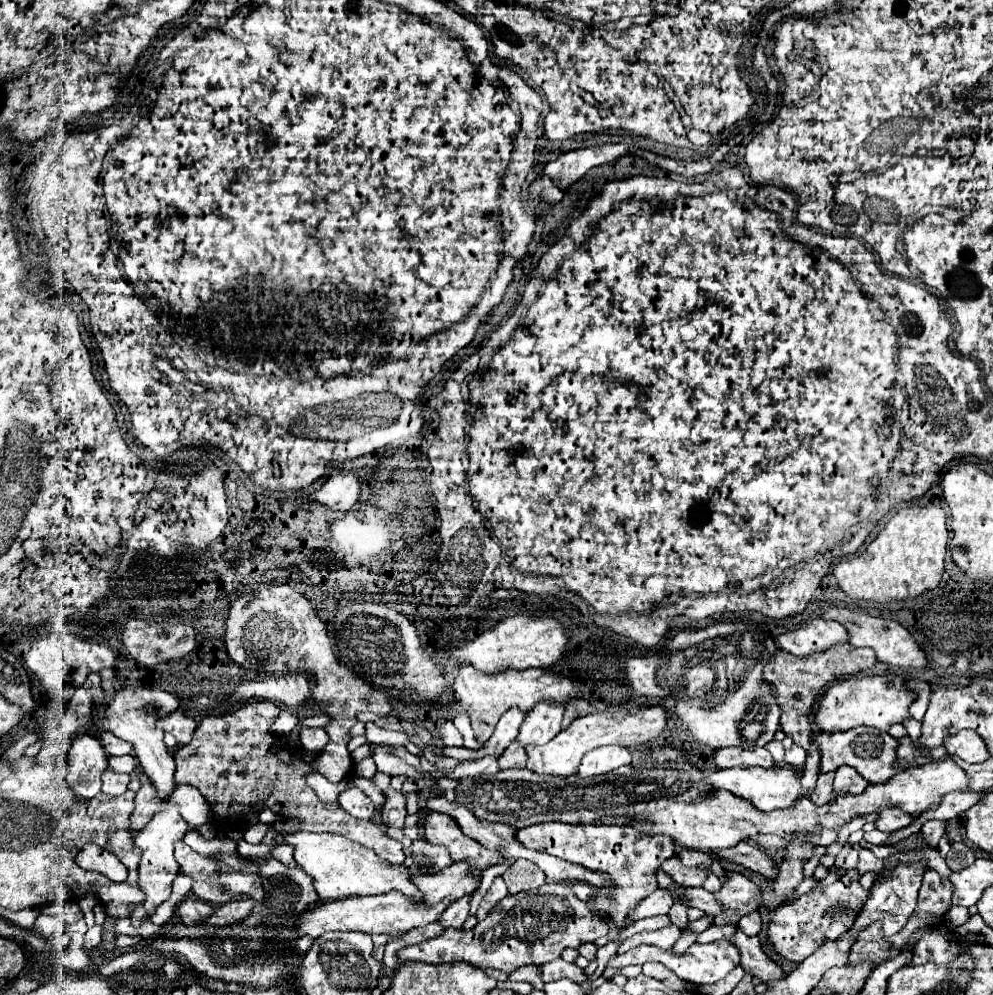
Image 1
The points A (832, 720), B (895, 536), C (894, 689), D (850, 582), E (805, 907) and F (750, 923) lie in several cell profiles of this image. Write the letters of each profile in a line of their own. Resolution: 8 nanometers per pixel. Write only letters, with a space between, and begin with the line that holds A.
A C
B D
E
F

